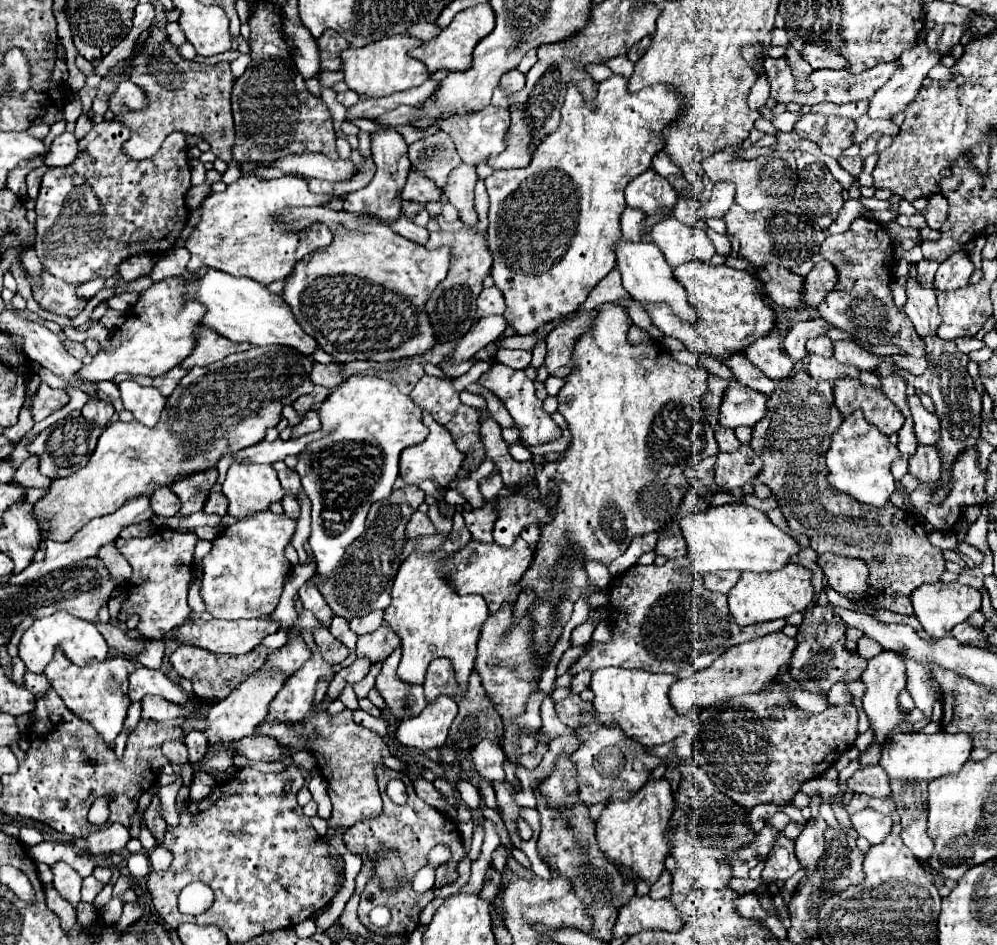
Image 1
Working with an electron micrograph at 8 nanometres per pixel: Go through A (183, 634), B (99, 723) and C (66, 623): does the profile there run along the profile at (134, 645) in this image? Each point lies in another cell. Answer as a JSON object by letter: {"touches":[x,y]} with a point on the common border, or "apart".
{"A":"apart","B":{"touches":[126,655]},"C":{"touches":[101,634]}}

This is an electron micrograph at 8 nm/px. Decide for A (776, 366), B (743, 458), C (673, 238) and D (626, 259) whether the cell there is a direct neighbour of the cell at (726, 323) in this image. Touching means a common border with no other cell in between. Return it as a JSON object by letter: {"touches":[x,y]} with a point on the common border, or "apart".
{"A":{"touches":[760,336]},"B":"apart","C":{"touches":[691,260]},"D":{"touches":[670,304]}}

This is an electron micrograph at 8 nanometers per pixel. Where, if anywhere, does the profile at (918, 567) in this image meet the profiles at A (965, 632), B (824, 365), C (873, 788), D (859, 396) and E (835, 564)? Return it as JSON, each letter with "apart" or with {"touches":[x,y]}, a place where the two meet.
{"A":"apart","B":{"touches":[815,379]},"C":"apart","D":{"touches":[835,403]},"E":{"touches":[856,557]}}

